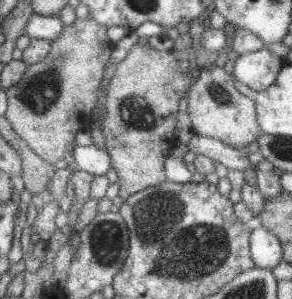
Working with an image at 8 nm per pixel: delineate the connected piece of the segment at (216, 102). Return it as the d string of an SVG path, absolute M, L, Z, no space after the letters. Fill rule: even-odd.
M204 65L199 68L196 81L192 82L185 92L188 118L194 134L205 135L219 139L229 146L240 148L258 139L262 134L258 121L253 97L251 94L241 95L234 88L233 77L222 68L214 65Z

